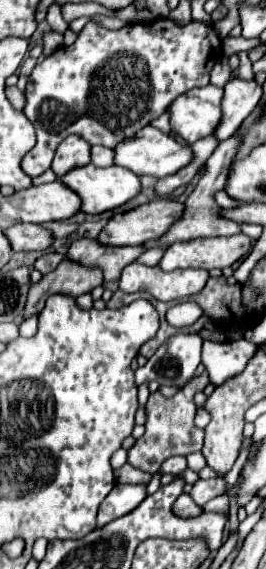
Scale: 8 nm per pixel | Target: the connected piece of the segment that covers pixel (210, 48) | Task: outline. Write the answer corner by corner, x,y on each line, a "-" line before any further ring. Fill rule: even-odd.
155,19
149,25
129,23
119,31
109,31
97,23
85,25
75,45
57,49
53,55
37,63
29,75
25,89
29,109
37,109
37,113
41,113
49,125
57,125
57,129
37,129
37,145
25,155
21,167
29,177
37,177
47,171
51,167
57,145
69,133
83,137
91,145
115,149
121,141
133,137
133,133
141,131
153,119
163,115
179,95
193,87
207,85
211,67
219,61
219,57
221,39
217,31
203,21
191,21
189,25
179,27
171,19

